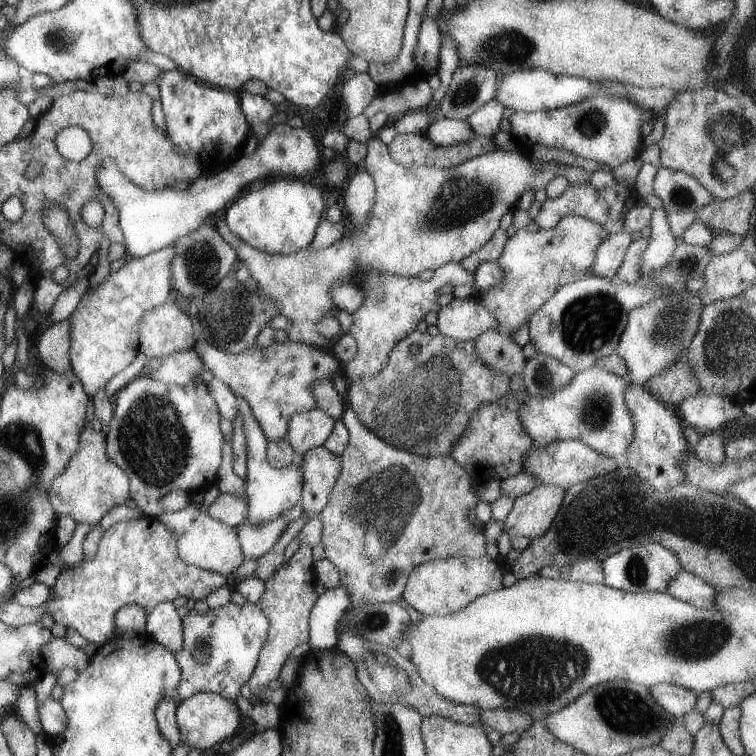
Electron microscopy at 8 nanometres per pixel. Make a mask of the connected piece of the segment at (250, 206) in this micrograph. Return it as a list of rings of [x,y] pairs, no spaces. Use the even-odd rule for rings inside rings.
[[[277,178],[236,198],[224,212],[224,222],[249,246],[266,253],[293,254],[307,248],[324,214],[324,192],[306,180]]]

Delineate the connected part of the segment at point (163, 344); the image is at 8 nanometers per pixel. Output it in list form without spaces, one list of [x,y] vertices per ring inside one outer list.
[[[173,299],[150,308],[140,320],[139,352],[151,358],[164,359],[172,352],[192,350],[198,344],[192,322]]]

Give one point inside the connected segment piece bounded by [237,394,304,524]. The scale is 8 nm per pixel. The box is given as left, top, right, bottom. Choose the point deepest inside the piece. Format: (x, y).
(269, 491)

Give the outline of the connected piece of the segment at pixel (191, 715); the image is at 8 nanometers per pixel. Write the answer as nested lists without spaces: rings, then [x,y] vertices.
[[[198,692],[180,703],[176,710],[176,725],[180,728],[180,742],[202,751],[212,750],[226,738],[231,738],[238,732],[240,722],[239,706],[212,692]]]

